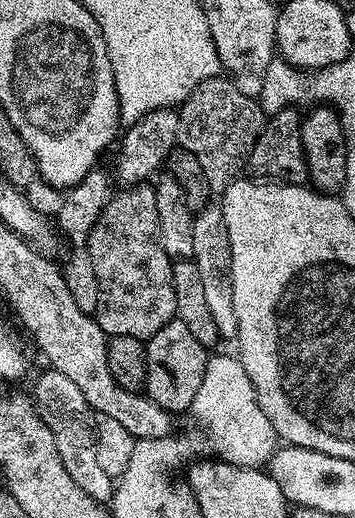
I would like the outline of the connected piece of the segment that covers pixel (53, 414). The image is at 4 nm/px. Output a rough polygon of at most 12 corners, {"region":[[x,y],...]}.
{"region":[[46,370],[31,399],[75,486],[102,502],[114,477],[97,457],[95,413]]}

